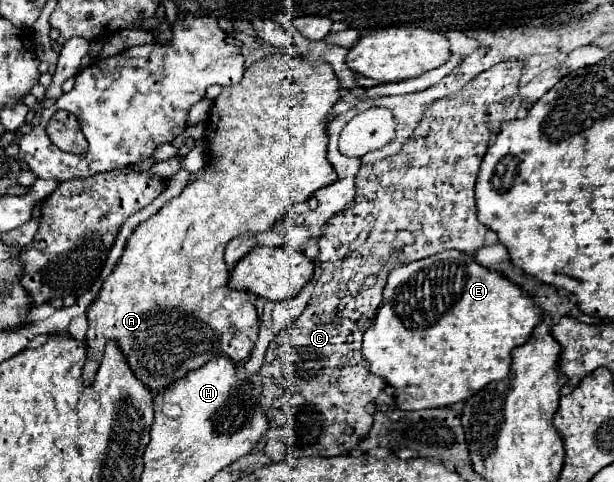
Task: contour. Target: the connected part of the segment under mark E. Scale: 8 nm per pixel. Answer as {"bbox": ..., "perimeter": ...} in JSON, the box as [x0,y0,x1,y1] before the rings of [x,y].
{"bbox":[362,250,540,410],"perimeter":[[[446,250],[392,270],[384,288],[382,306],[364,334],[362,356],[370,362],[370,370],[394,388],[400,410],[444,408],[468,400],[490,382],[506,378],[512,350],[528,342],[540,320],[538,308],[520,286],[480,266],[470,254]]]}

